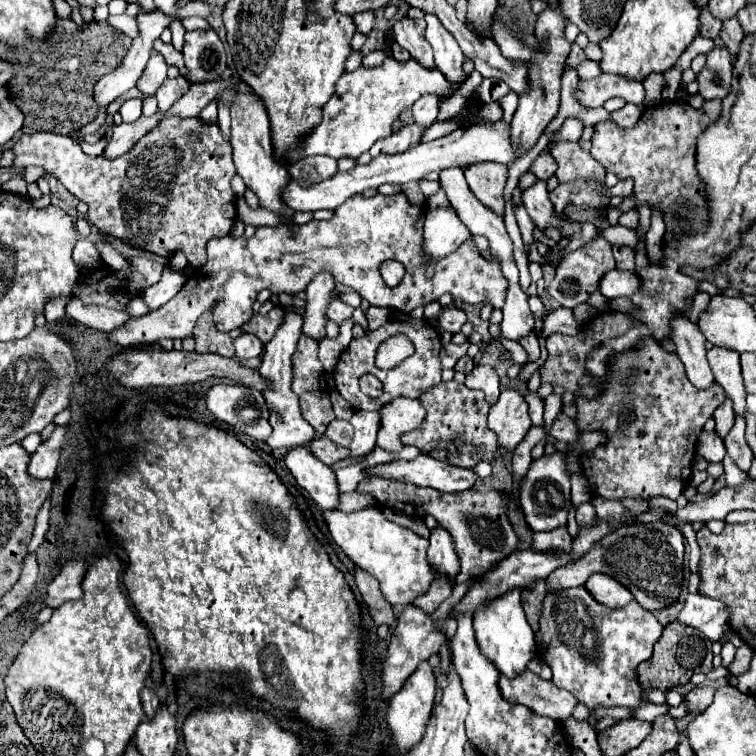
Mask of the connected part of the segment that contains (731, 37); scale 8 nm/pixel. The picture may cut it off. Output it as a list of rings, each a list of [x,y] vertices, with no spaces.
[[[736,17],[722,21],[720,39],[724,41],[724,45],[726,45],[726,47],[732,51],[732,55],[736,57],[736,55],[738,55],[738,47],[740,47],[740,41],[744,39],[742,27],[740,27],[740,23],[738,23],[738,19],[736,19]]]

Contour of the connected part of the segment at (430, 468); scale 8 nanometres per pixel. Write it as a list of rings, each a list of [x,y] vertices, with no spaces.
[[[418,455],[414,461],[394,461],[388,465],[378,465],[366,471],[366,477],[386,477],[404,479],[420,487],[432,487],[438,491],[466,491],[472,489],[478,475],[470,469],[458,469],[448,463],[436,461],[428,455]]]

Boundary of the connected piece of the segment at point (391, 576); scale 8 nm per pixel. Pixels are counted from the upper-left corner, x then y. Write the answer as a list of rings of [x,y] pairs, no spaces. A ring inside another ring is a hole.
[[[366,507],[352,513],[322,511],[334,543],[350,557],[356,567],[374,575],[380,591],[390,605],[410,605],[418,595],[424,595],[436,577],[426,561],[428,541],[414,531],[388,521],[380,507]]]

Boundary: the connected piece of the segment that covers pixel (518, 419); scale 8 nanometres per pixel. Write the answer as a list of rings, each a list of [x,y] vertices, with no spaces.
[[[516,389],[502,391],[488,413],[488,427],[498,435],[498,443],[502,447],[516,449],[530,425],[528,403],[524,397]]]

